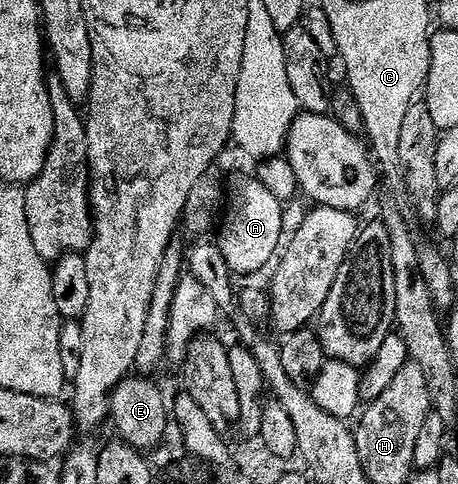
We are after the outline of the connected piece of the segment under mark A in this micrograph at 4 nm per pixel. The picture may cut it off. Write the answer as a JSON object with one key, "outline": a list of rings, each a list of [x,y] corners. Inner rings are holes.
{"outline":[[[256,176],[232,178],[227,182],[227,209],[219,226],[219,245],[234,275],[257,274],[282,249],[284,228],[283,203],[271,196]],[[278,249],[278,250],[277,250]]]}

